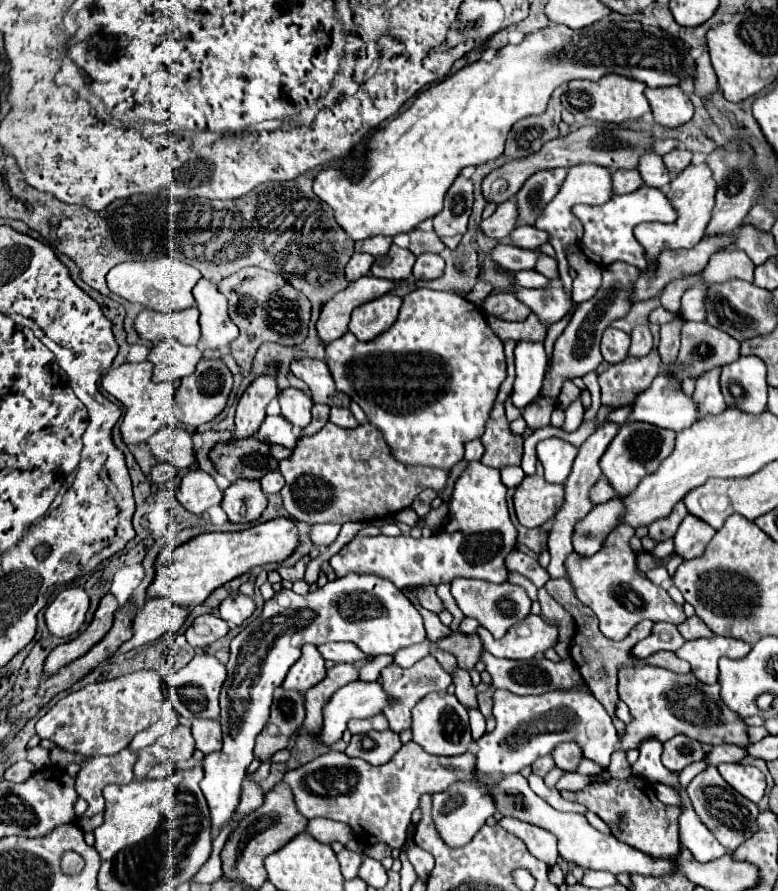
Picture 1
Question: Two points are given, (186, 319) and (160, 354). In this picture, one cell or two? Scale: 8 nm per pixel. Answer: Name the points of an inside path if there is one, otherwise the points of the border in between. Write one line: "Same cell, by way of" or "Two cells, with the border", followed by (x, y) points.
Two cells, with the border (154, 345), (161, 342), (161, 340), (166, 339), (175, 339), (187, 346), (197, 345)

